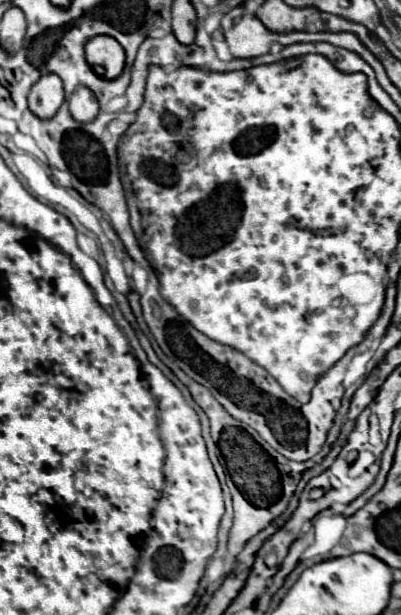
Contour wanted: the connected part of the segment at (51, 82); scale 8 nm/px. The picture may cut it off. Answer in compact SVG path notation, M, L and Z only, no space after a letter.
M43 75L29 91L29 109L43 119L51 119L63 101L63 85L57 75Z

